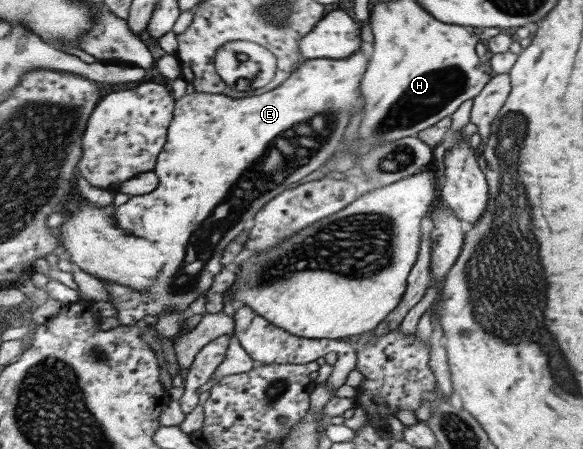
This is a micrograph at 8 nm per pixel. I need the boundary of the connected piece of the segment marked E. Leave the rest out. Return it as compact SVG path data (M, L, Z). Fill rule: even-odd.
M359 49L347 59L309 60L297 67L283 85L267 93L231 98L195 91L184 94L176 101L166 147L160 153L154 169L160 177L159 187L147 196L133 196L127 203L117 207L118 224L123 229L130 229L130 235L147 239L165 263L158 281L148 291L137 291L114 281L100 279L118 311L119 326L137 326L137 321L143 317L159 317L169 310L189 311L190 305L201 294L207 295L215 276L224 268L221 259L227 243L251 229L255 225L255 215L273 197L287 192L291 183L297 184L303 177L321 169L335 155L351 123L351 113L365 111L361 82L369 68L369 61L365 51Z

